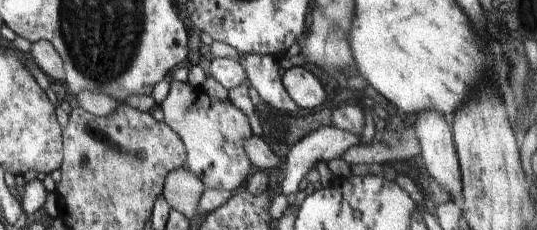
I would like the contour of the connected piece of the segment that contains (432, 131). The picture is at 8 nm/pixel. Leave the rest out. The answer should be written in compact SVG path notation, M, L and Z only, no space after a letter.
M424 111L417 114L413 127L419 140L422 160L425 162L428 174L432 179L435 179L440 188L449 193L452 202L461 204L463 198L461 170L454 146L453 129L449 119L434 111Z

